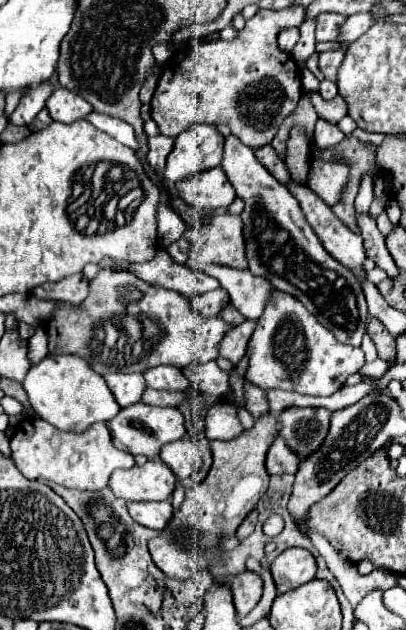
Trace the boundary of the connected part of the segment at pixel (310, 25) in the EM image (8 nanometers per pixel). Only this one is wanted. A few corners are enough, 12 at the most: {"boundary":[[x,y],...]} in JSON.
{"boundary":[[314,19],[300,25],[300,41],[292,49],[298,63],[314,53]]}

